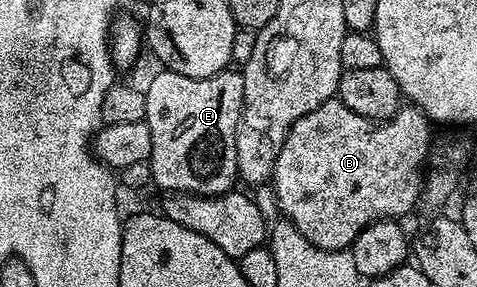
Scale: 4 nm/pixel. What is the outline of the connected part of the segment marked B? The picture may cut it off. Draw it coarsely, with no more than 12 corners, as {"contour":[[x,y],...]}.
{"contour":[[327,99],[287,131],[279,210],[322,250],[420,200],[433,124]]}

